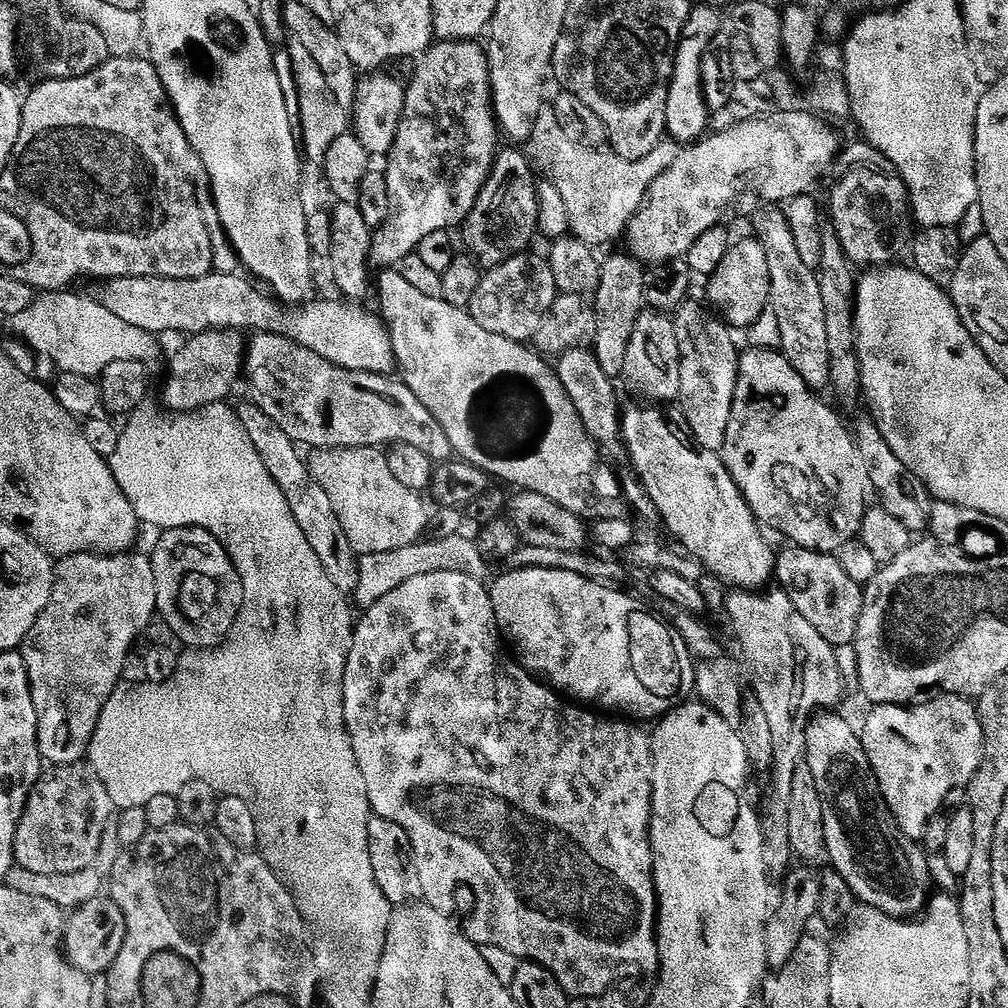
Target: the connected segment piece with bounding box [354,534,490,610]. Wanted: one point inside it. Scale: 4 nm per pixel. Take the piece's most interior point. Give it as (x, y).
(376, 574)

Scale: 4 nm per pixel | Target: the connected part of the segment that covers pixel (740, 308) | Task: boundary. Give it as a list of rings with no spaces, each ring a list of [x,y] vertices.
[[[753,237],[729,245],[718,268],[707,279],[708,296],[729,327],[738,330],[752,325],[765,311],[769,294],[769,267],[761,256],[759,241]]]

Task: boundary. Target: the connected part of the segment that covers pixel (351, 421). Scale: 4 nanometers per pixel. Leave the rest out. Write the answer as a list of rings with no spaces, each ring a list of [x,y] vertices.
[[[257,332],[246,344],[246,359],[242,365],[243,375],[248,376],[248,384],[252,387],[252,400],[289,436],[296,446],[309,444],[309,449],[321,448],[380,448],[393,444],[405,444],[422,450],[434,462],[453,459],[450,438],[446,438],[446,430],[438,426],[434,414],[414,398],[411,390],[404,385],[403,379],[378,373],[356,371],[355,367],[339,368],[334,362],[326,362],[314,354],[314,350],[306,350],[306,346],[298,346],[298,342],[290,342],[290,338],[282,338],[278,334]]]

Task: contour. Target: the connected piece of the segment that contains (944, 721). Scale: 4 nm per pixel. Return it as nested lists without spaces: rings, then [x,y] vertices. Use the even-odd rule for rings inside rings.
[[[940,694],[935,698],[925,699],[923,702],[917,702],[911,706],[903,704],[877,704],[871,709],[872,713],[864,720],[864,728],[859,729],[860,741],[866,750],[866,758],[870,762],[870,766],[874,770],[874,774],[878,778],[878,786],[880,793],[885,798],[886,803],[890,806],[890,810],[896,819],[896,825],[900,827],[900,831],[908,837],[909,841],[920,842],[922,841],[922,826],[933,823],[937,819],[936,811],[943,806],[948,800],[948,795],[951,792],[967,789],[969,782],[974,778],[974,774],[978,770],[978,766],[984,757],[984,734],[982,726],[980,725],[980,713],[977,705],[973,703],[969,697],[966,696],[951,696],[949,694]]]

